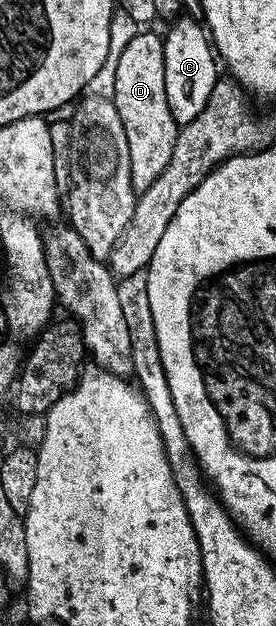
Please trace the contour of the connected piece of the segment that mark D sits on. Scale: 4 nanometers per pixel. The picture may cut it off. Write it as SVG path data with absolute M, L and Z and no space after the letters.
M154 29L139 30L136 37L132 37L126 44L124 51L120 55L120 59L116 64L116 81L115 93L113 97L116 109L120 113L120 121L124 121L124 137L128 137L128 161L132 165L132 189L136 193L141 193L144 189L148 189L148 185L152 185L152 181L156 181L156 177L160 177L160 173L164 173L164 165L168 165L168 161L172 161L172 149L176 149L176 137L180 130L180 124L172 117L172 109L168 109L168 93L164 89L164 45L162 44L163 36L158 35Z

